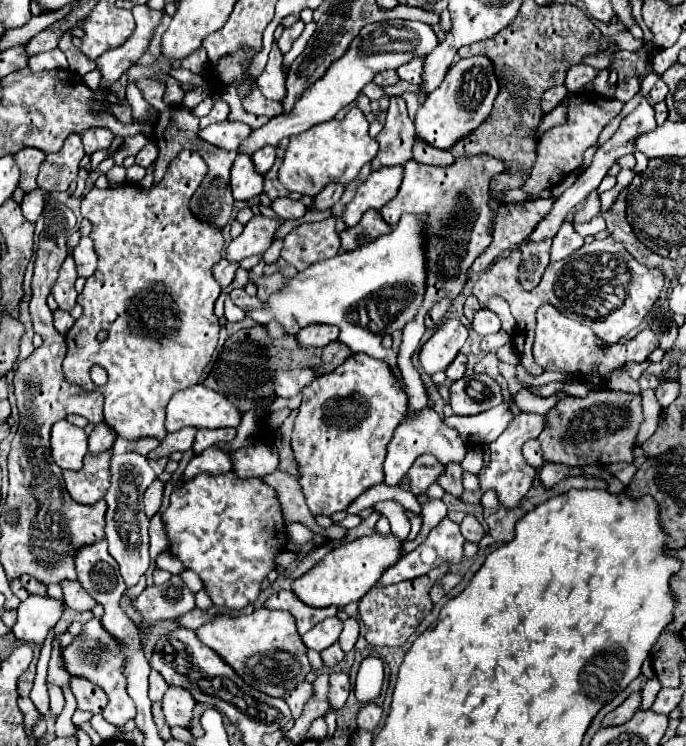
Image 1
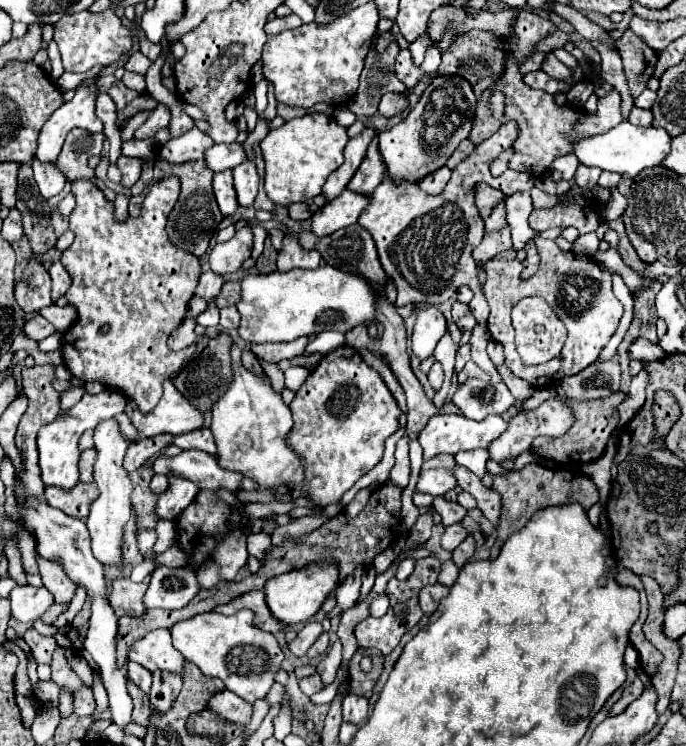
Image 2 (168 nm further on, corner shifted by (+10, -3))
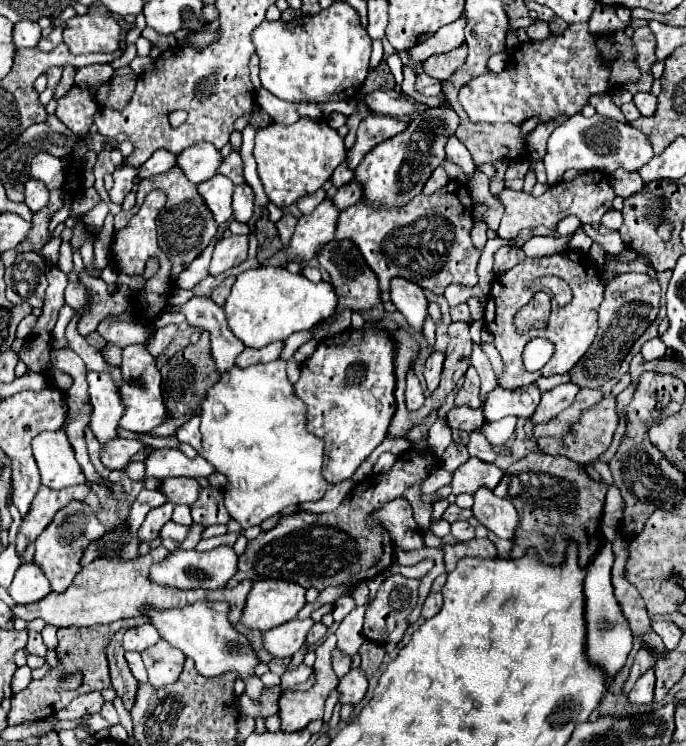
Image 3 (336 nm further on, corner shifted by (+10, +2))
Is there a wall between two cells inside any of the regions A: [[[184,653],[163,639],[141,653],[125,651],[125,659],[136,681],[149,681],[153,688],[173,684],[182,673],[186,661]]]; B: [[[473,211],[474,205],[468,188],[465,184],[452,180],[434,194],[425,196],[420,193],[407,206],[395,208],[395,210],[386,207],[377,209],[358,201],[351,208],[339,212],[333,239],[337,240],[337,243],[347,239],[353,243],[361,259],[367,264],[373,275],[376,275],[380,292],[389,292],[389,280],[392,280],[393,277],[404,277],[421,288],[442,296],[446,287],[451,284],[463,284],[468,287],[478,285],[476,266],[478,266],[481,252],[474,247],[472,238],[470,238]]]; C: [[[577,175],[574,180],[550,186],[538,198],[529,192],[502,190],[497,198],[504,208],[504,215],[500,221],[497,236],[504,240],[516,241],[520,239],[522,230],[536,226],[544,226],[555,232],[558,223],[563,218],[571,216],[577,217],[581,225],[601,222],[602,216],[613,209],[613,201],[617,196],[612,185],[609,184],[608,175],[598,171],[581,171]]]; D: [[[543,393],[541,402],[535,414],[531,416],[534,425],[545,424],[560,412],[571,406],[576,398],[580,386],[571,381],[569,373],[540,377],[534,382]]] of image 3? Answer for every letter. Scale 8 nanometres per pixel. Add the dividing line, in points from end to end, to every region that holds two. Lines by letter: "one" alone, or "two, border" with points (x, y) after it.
A: two, border (141, 653), (140, 657), (148, 680)
B: one
C: one
D: two, border (570, 381), (558, 384), (543, 394)

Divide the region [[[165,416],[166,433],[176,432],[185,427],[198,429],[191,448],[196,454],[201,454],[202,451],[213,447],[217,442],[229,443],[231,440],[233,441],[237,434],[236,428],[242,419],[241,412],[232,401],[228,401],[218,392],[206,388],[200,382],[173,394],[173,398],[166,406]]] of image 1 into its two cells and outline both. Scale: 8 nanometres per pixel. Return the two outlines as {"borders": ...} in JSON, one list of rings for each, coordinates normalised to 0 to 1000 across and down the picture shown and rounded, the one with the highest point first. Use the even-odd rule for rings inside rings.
{"borders":[[[[292,512],[268,523],[261,523],[258,528],[252,528],[252,534],[242,544],[241,558],[242,580],[257,579],[270,572],[287,575],[345,574],[353,562],[351,552],[338,538],[332,538],[318,525],[300,520]]],[[[315,574],[315,575],[289,575],[289,580],[283,587],[280,603],[283,607],[293,609],[302,601],[310,599],[316,592],[334,594],[344,584],[344,574]]]]}

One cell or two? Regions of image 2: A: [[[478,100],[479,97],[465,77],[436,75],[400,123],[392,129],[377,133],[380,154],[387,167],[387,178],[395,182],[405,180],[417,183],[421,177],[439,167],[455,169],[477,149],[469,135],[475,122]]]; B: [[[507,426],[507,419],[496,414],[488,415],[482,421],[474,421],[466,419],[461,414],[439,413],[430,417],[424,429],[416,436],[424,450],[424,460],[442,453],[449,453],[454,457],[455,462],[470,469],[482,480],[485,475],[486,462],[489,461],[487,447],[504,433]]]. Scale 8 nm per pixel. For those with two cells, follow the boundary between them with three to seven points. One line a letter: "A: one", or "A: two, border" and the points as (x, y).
A: two, border (468, 138), (451, 153), (445, 162), (446, 165)
B: two, border (486, 448), (479, 447), (459, 450), (452, 455)

